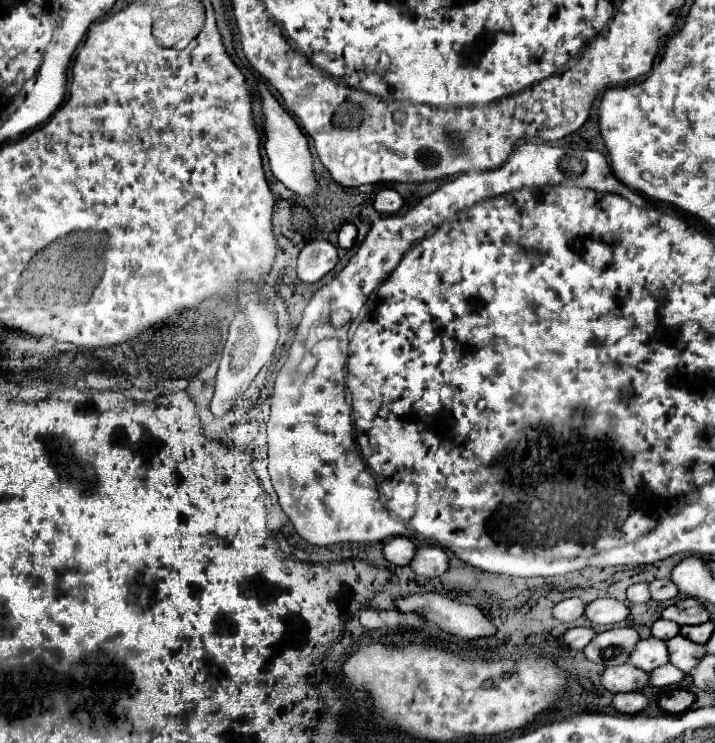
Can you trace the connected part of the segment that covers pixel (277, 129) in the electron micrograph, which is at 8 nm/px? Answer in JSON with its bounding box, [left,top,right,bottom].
[258,83,318,197]

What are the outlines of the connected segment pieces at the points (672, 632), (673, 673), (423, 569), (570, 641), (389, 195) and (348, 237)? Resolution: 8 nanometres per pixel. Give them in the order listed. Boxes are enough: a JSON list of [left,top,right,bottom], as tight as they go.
[[652,619,680,641],[650,663,684,687],[410,545,448,577],[562,627,594,649],[374,189,404,215],[338,223,356,249]]

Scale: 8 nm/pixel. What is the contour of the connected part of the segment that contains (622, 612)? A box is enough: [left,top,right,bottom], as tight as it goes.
[584,599,628,625]

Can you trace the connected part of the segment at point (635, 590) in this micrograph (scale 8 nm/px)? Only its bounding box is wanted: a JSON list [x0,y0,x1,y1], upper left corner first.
[626,583,650,603]

